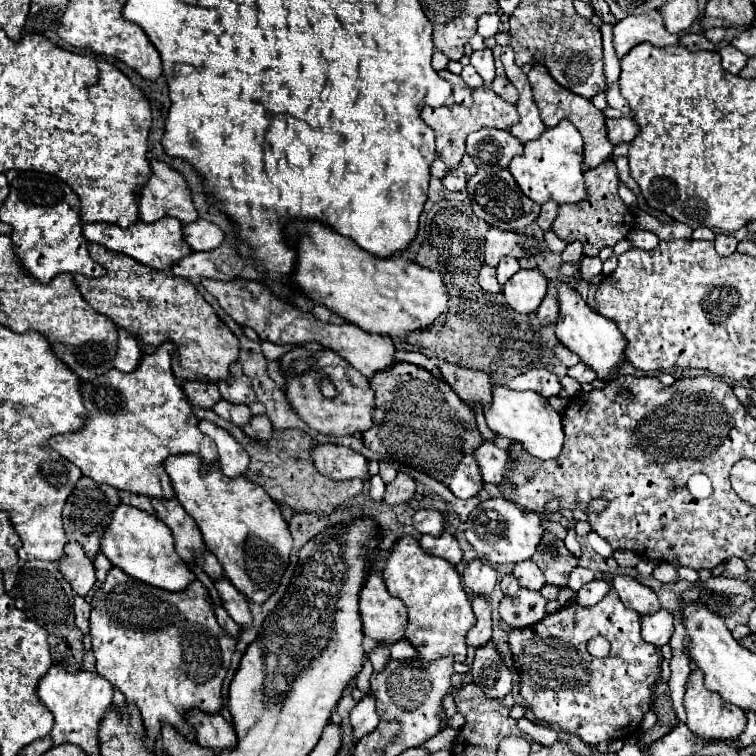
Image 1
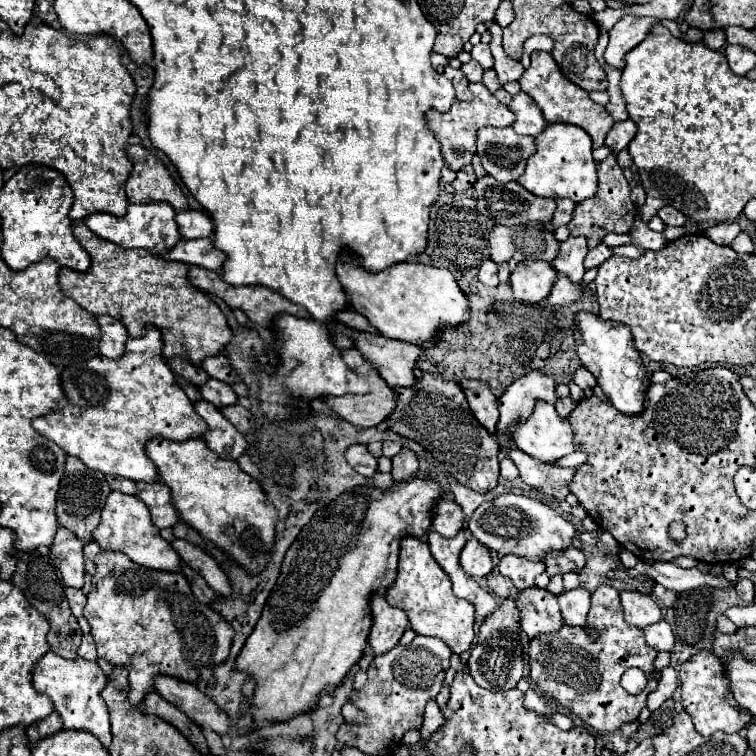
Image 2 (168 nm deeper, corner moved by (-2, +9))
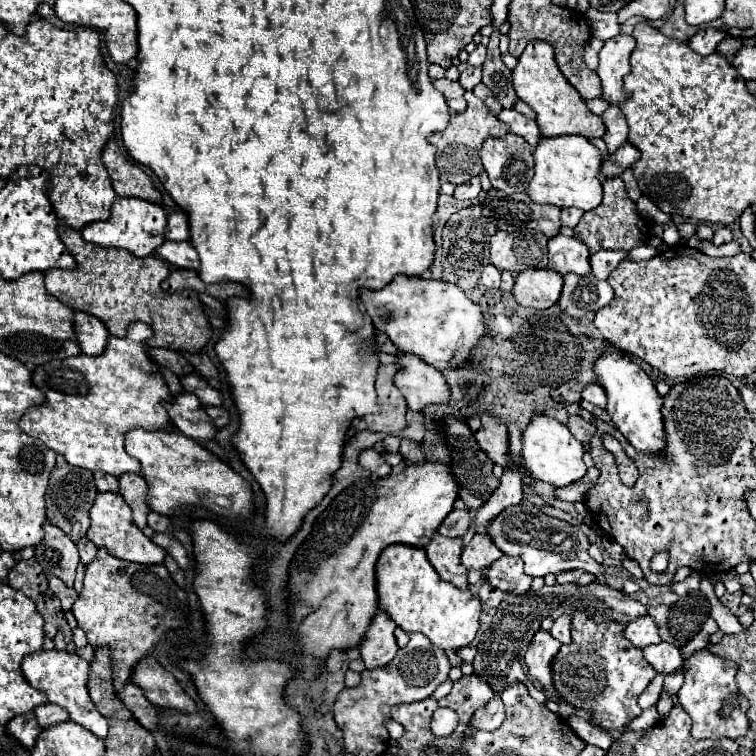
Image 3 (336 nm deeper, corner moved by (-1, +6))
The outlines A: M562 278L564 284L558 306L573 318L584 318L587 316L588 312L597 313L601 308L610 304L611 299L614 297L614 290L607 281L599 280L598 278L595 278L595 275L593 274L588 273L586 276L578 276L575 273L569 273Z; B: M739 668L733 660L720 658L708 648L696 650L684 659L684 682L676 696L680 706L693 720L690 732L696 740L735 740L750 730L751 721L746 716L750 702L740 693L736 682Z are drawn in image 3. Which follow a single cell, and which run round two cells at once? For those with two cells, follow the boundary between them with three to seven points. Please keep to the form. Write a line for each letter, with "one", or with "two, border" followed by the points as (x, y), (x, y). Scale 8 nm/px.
A: one
B: one

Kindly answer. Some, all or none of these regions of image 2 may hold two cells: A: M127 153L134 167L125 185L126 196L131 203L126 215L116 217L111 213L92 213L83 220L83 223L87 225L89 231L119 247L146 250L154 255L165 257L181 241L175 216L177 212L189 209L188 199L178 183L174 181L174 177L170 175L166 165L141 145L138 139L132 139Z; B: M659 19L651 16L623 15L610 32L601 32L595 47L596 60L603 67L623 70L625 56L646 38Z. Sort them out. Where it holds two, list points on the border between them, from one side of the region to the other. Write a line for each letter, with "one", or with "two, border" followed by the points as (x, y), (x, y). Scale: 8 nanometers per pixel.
A: two, border (131, 204), (164, 201), (176, 212)
B: two, border (609, 32), (606, 48), (603, 52), (603, 59), (608, 66)

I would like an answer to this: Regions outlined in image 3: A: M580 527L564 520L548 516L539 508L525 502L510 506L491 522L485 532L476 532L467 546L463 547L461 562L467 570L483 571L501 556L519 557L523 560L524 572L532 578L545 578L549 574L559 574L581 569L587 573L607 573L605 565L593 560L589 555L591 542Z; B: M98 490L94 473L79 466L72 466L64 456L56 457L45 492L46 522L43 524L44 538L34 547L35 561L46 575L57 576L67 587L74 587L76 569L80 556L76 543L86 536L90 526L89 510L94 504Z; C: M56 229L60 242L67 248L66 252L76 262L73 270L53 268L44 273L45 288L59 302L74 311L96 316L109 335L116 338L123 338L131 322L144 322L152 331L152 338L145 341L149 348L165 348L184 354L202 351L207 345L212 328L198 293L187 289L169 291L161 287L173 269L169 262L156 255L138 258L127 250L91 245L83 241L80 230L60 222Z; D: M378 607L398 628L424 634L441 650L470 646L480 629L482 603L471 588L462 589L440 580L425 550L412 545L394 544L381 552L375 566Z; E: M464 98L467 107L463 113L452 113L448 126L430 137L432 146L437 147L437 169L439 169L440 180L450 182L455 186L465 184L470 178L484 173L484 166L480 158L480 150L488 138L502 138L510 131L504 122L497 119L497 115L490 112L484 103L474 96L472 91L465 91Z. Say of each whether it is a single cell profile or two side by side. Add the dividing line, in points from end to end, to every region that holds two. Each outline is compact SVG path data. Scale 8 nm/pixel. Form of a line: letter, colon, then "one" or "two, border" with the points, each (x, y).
A: two, border (484, 532), (493, 543), (503, 554)
B: two, border (46, 521), (56, 525), (75, 543)
C: one
D: one
E: one

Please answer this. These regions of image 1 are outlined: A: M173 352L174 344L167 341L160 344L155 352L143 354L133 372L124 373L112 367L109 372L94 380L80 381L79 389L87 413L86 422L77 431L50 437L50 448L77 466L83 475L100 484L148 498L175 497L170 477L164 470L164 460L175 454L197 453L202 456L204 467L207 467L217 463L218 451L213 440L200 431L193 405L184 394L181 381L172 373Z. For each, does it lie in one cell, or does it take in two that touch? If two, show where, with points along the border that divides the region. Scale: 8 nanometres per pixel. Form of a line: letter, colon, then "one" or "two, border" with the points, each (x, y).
A: one

